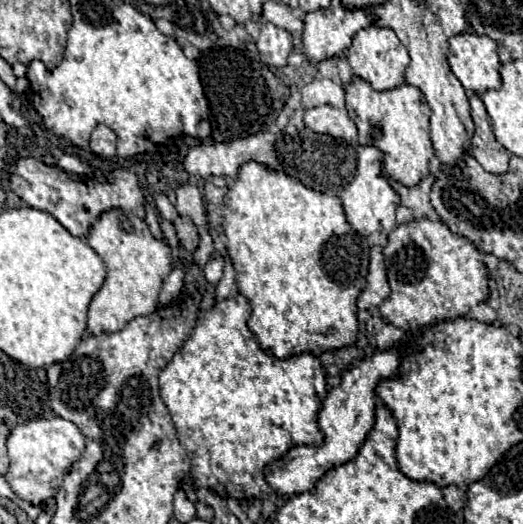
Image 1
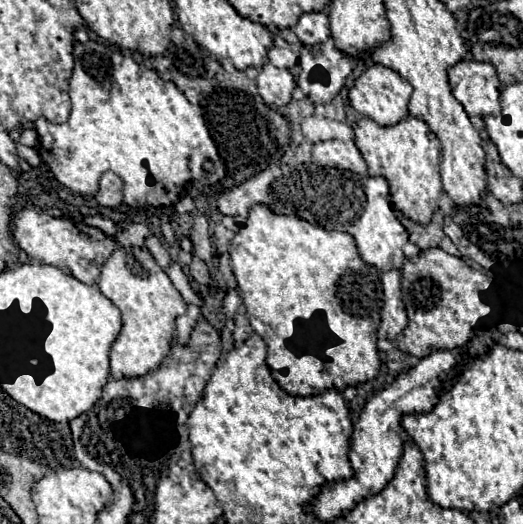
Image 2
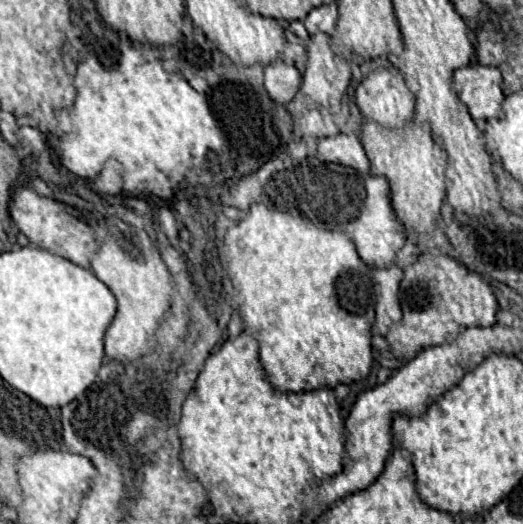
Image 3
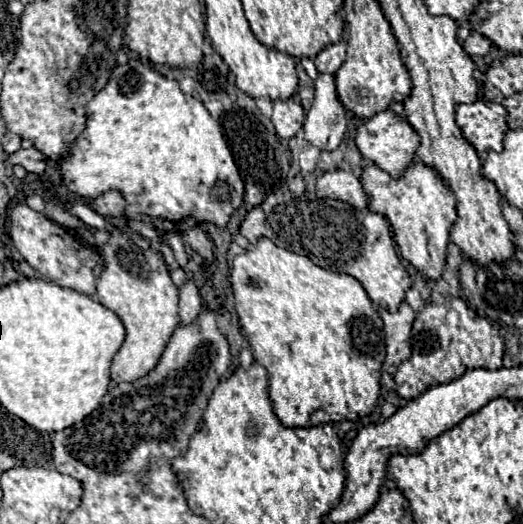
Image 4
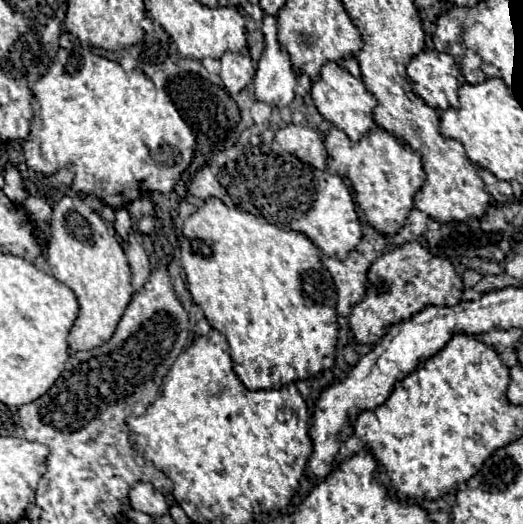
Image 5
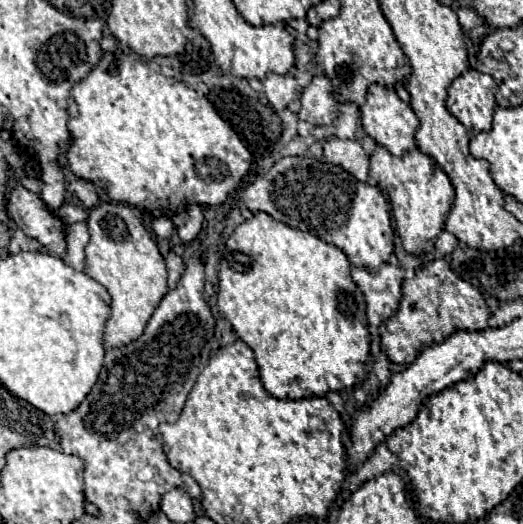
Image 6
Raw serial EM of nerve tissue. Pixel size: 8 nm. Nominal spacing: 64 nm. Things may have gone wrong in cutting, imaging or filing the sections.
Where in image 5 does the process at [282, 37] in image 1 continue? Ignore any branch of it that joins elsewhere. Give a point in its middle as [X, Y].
[237, 72]

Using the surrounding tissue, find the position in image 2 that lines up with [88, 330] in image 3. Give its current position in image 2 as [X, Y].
[93, 346]

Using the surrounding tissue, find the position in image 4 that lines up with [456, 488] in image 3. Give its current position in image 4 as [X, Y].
[450, 523]

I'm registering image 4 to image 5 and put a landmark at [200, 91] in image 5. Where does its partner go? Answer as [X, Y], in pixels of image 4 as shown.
[252, 134]

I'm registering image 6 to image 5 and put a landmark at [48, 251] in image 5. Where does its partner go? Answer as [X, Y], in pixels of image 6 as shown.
[86, 252]

